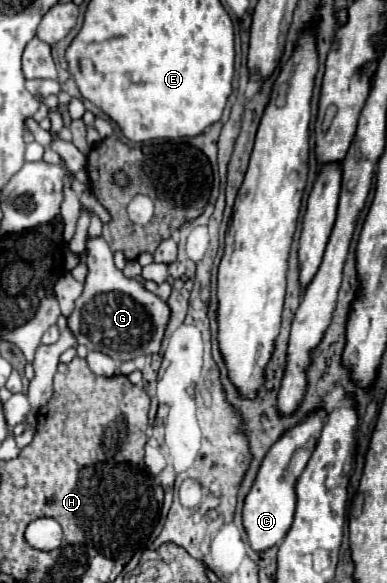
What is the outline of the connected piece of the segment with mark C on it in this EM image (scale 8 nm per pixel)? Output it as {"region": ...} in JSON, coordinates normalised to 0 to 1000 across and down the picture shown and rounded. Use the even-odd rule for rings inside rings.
{"region":[[[837,700],[796,707],[780,724],[734,738],[729,748],[713,755],[713,762],[693,772],[693,779],[672,799],[672,810],[661,816],[661,827],[656,827],[646,847],[636,851],[630,878],[625,878],[630,906],[641,916],[646,937],[656,943],[687,943],[698,937],[724,933],[734,926],[744,906],[755,902],[760,871],[765,871],[760,830],[765,830],[770,816],[780,813],[780,806],[791,803],[791,796],[817,768],[832,731],[842,724],[842,710],[848,707]]]}

